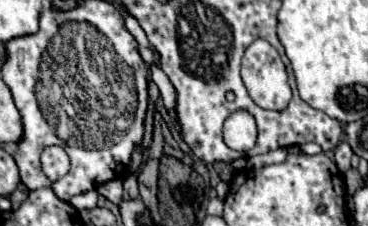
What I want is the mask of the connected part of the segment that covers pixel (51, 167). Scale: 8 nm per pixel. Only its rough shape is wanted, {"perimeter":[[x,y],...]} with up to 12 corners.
{"perimeter":[[47,147],[41,165],[49,179],[69,171],[63,147]]}

